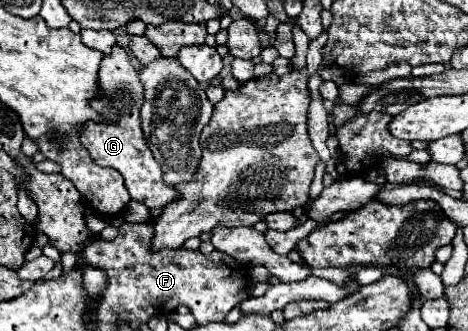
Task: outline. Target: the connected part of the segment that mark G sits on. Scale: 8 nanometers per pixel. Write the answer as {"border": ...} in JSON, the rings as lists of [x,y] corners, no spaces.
{"border":[[[114,45],[112,53],[104,57],[100,63],[100,99],[92,101],[94,109],[104,113],[106,123],[88,123],[84,133],[80,135],[82,145],[90,151],[94,161],[102,167],[114,167],[122,173],[126,189],[134,201],[144,203],[148,209],[162,209],[168,203],[180,199],[180,193],[174,185],[164,183],[162,169],[158,161],[152,157],[148,149],[142,129],[140,129],[140,105],[142,105],[142,85],[138,79],[138,71],[130,61],[130,55],[120,47]]]}

